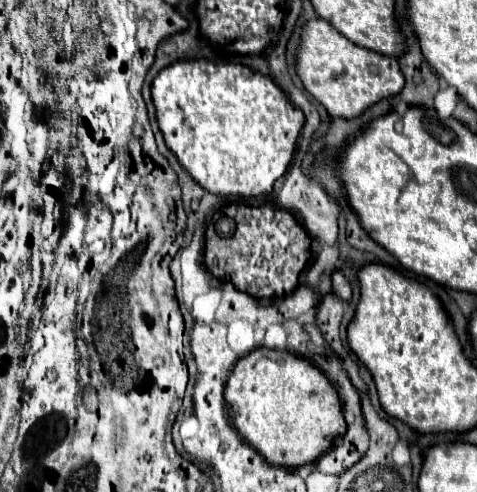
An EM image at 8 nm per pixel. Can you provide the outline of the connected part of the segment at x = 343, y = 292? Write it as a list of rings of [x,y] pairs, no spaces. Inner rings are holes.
[[[336,270],[332,274],[332,292],[336,296],[340,296],[342,300],[350,300],[352,298],[352,286],[350,286],[350,280],[340,272]]]

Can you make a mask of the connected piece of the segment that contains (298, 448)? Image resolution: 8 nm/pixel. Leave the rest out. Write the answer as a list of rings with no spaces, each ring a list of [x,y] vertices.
[[[262,346],[242,356],[226,382],[224,398],[240,436],[276,466],[298,468],[314,462],[348,428],[330,380],[308,358],[288,350]]]

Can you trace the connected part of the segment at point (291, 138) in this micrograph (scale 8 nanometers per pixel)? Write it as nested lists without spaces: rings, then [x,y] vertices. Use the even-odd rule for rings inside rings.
[[[176,60],[152,82],[152,98],[158,124],[168,148],[178,156],[190,176],[208,192],[220,196],[260,196],[270,194],[274,182],[288,170],[304,114],[294,108],[272,76],[264,76],[242,64],[212,60]]]

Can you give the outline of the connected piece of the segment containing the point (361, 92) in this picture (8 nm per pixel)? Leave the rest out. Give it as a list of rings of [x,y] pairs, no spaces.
[[[322,18],[310,20],[302,30],[298,74],[306,90],[328,110],[332,118],[346,120],[358,118],[366,108],[370,108],[382,98],[400,94],[400,90],[406,84],[398,58],[388,58],[350,42]]]

